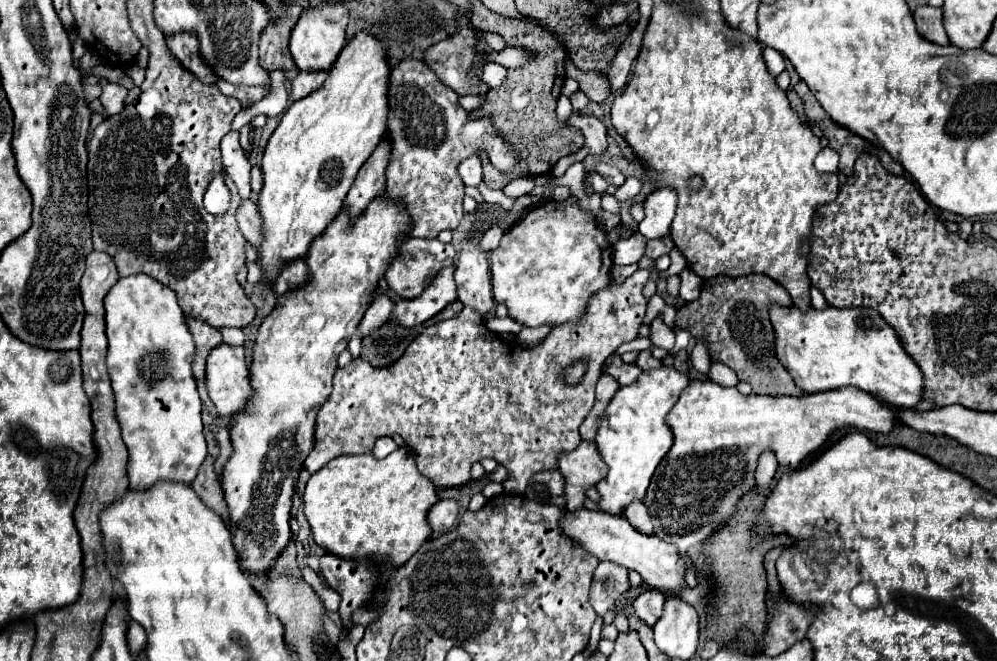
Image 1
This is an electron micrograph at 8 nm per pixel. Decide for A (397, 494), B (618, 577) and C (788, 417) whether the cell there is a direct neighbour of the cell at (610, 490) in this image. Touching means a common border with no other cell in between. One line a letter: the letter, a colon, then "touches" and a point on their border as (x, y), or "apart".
A: apart
B: apart
C: touches (672, 439)

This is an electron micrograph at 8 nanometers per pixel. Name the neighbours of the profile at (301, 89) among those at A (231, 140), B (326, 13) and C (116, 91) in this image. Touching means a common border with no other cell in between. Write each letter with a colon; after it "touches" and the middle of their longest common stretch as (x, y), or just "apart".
A: apart
B: touches (314, 69)
C: apart

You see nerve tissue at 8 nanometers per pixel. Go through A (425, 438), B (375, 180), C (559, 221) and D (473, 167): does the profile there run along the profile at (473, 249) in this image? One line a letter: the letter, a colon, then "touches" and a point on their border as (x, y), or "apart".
A: touches (474, 309)
B: apart
C: touches (491, 278)
D: apart

